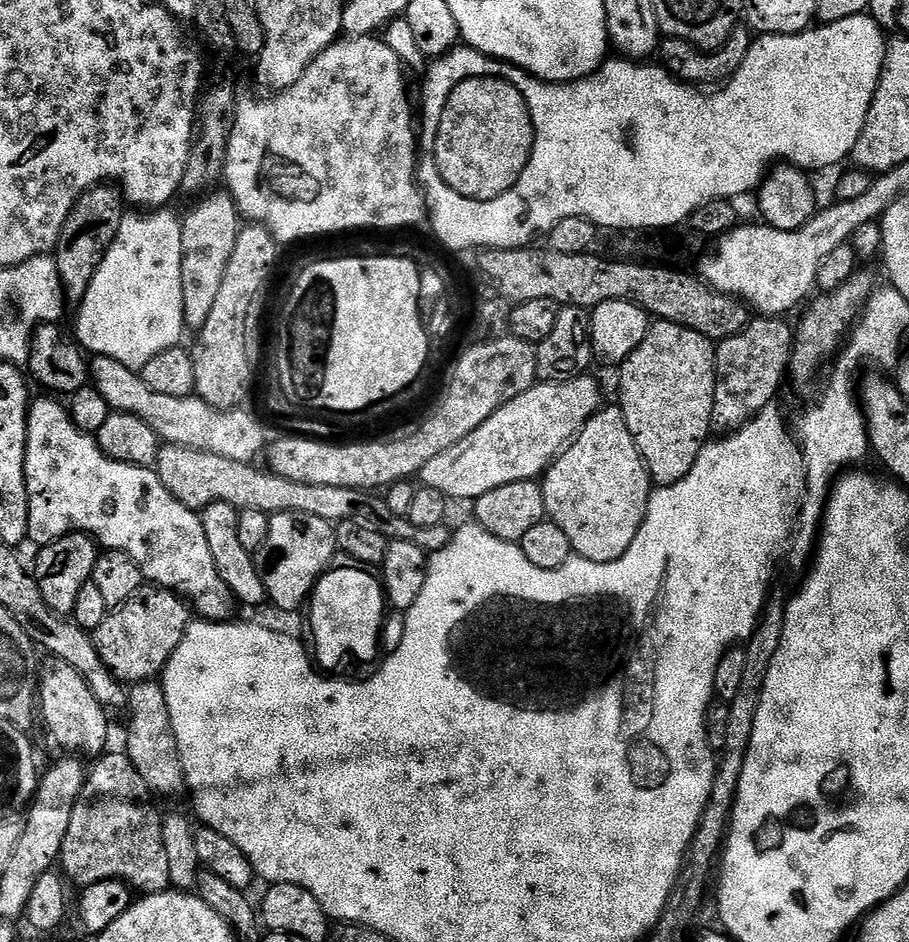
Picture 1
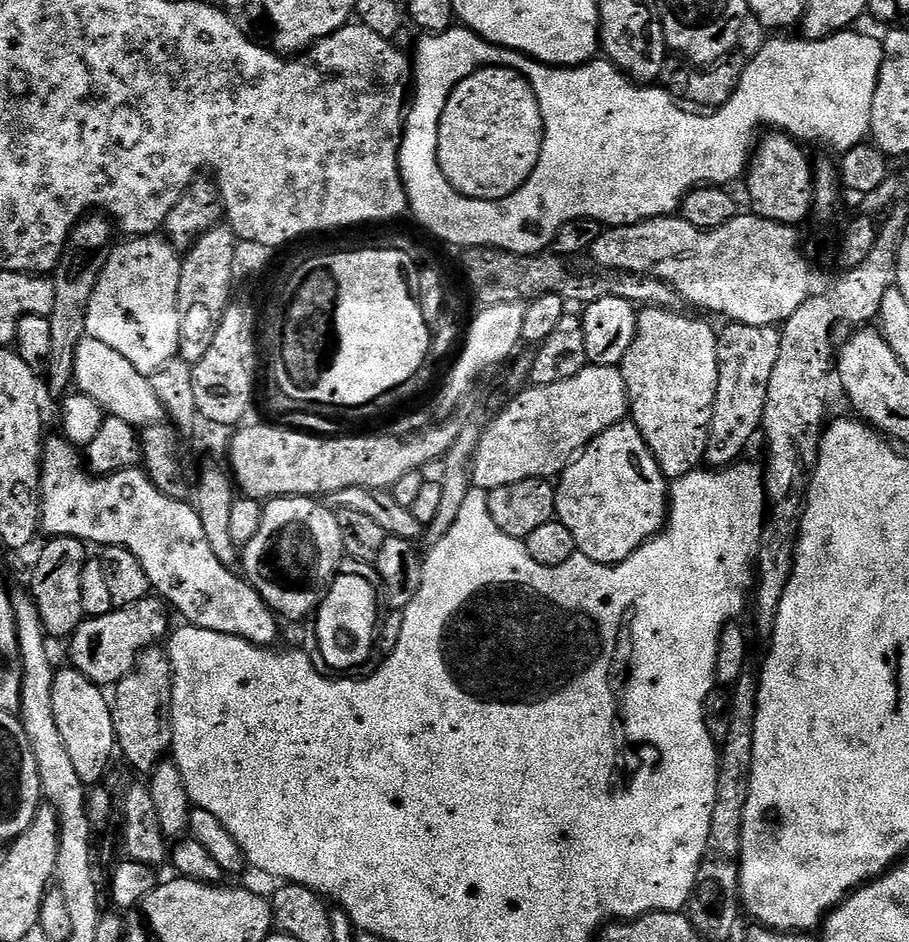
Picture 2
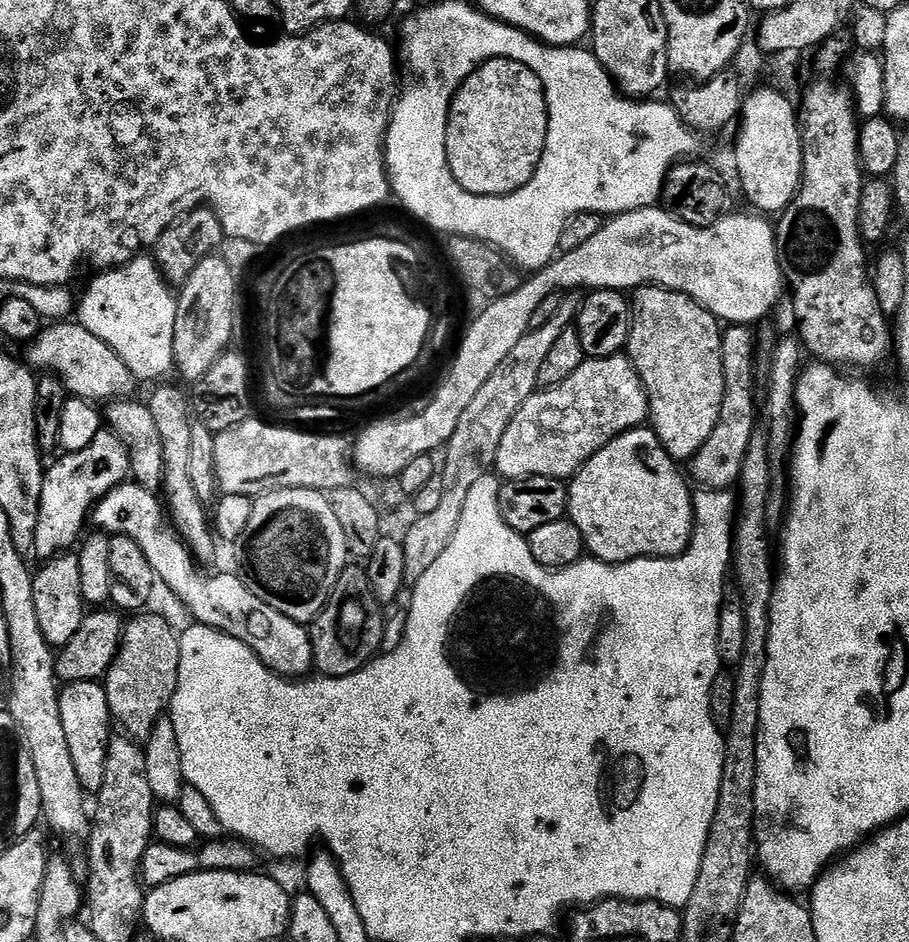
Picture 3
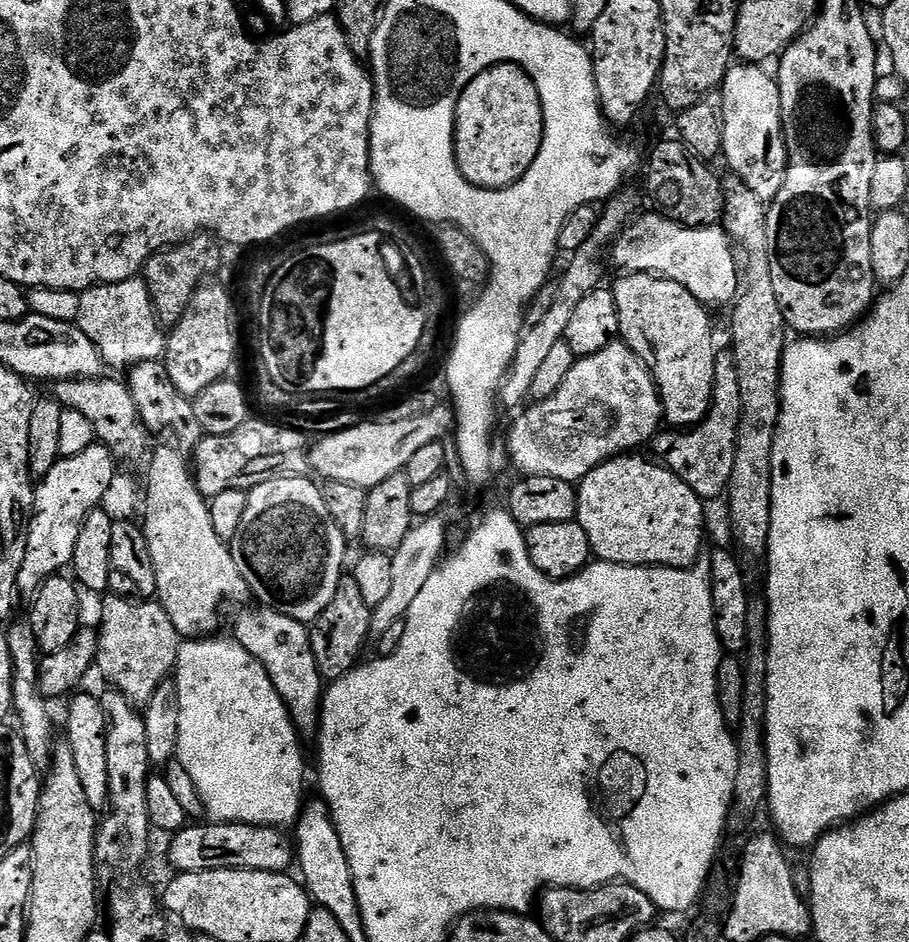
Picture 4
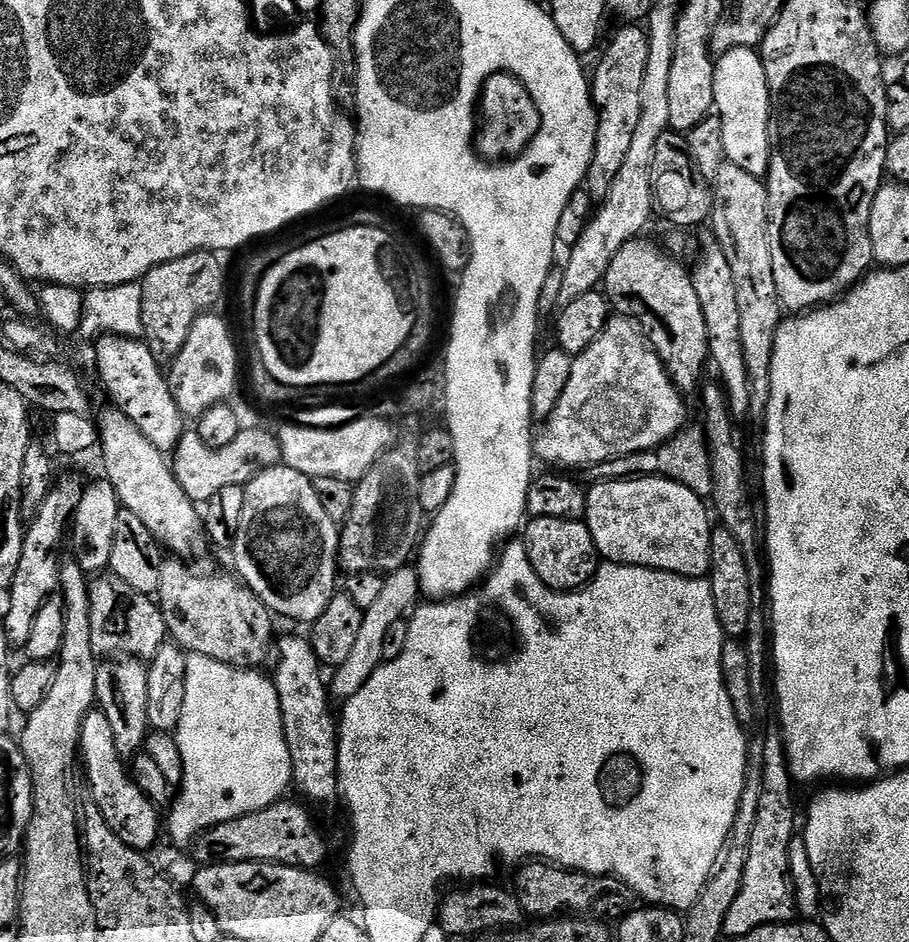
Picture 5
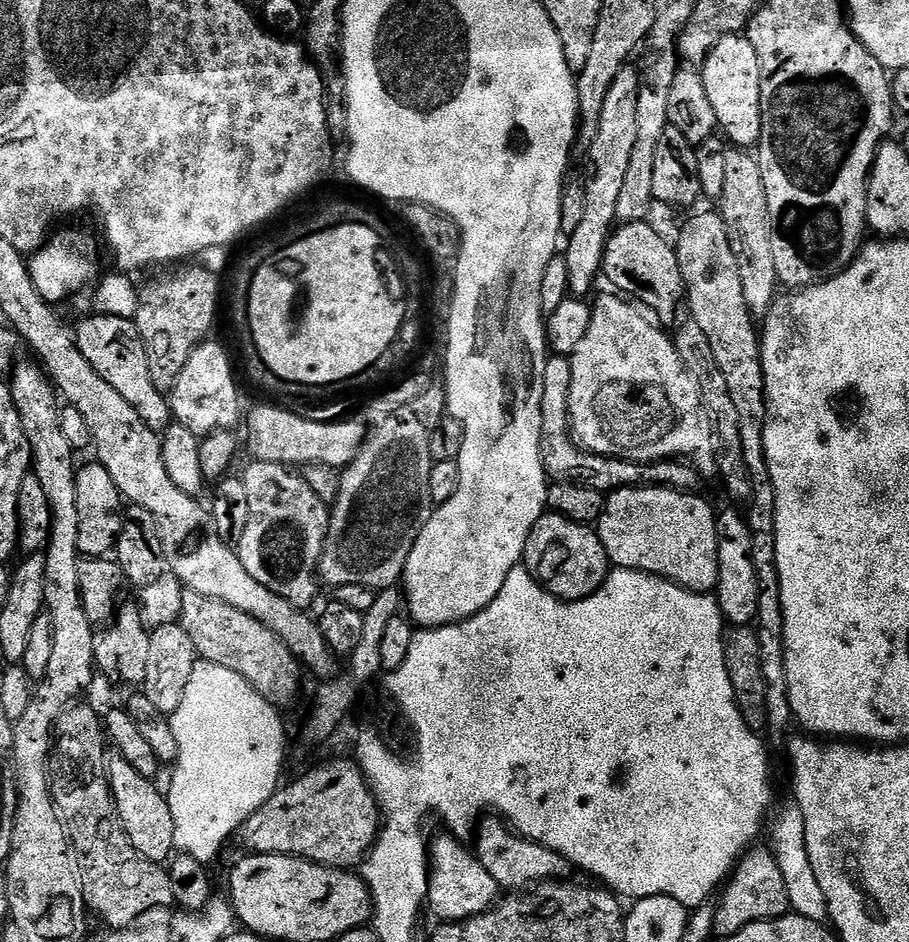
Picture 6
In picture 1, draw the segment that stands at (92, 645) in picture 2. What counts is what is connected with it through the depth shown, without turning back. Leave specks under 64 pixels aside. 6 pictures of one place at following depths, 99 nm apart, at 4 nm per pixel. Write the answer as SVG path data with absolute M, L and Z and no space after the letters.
M145 586L139 588L136 597L128 600L119 610L109 611L108 617L91 633L92 641L96 644L98 658L112 675L124 681L125 685L138 684L142 680L151 680L163 673L168 665L168 659L178 650L182 638L190 623L190 608L181 597L169 588Z

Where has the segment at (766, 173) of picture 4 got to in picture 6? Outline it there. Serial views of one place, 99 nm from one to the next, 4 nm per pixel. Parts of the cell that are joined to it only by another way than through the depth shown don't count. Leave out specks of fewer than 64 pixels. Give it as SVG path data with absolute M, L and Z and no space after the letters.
M747 35L727 36L710 50L702 62L706 95L714 106L719 131L729 145L752 150L759 145L762 134L762 102L760 101L760 67L758 54L750 46Z

